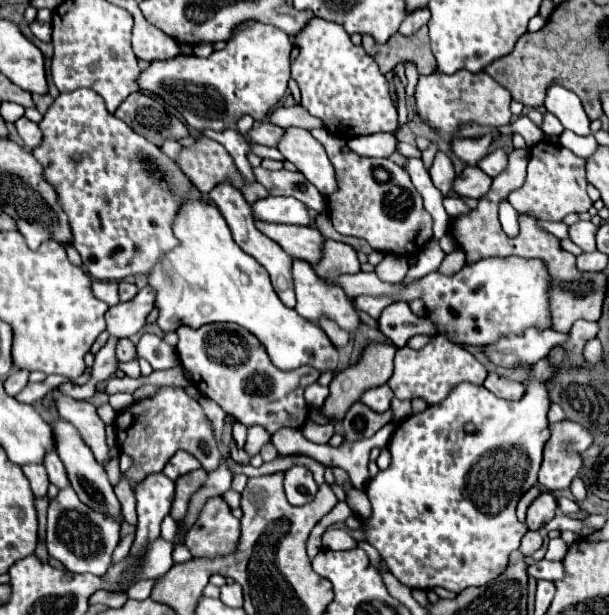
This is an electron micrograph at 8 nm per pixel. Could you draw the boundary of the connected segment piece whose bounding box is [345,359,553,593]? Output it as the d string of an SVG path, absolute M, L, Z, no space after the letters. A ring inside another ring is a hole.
M541 359L533 365L533 371L535 371L535 377L531 381L531 385L527 387L525 391L525 397L519 399L519 401L505 401L505 399L499 399L495 397L491 391L487 391L483 385L473 385L473 383L461 383L459 387L455 387L447 399L443 399L441 403L437 405L429 405L423 413L417 413L417 415L409 415L407 419L399 421L399 427L395 429L391 441L389 441L389 453L391 453L391 465L385 469L385 471L379 471L373 479L369 479L367 487L365 487L365 493L371 501L371 517L363 519L359 515L351 515L345 523L351 527L351 529L361 529L365 533L365 539L367 543L371 543L381 559L385 561L387 569L397 577L399 583L403 583L405 587L409 589L433 589L433 587L445 587L449 591L455 591L455 593L461 593L463 589L467 587L479 587L479 585L485 585L493 579L497 579L507 563L509 563L509 555L519 549L519 541L521 537L527 533L527 525L521 523L515 515L515 505L519 501L519 497L537 483L537 471L539 471L539 465L541 465L541 455L543 455L543 445L545 445L545 439L549 437L549 431L547 431L547 409L549 409L549 395L545 391L545 379L549 379L549 375L553 375L553 367L549 367L549 361L547 359ZM467 423L473 423L475 425L475 433L467 433L465 431L465 425Z

